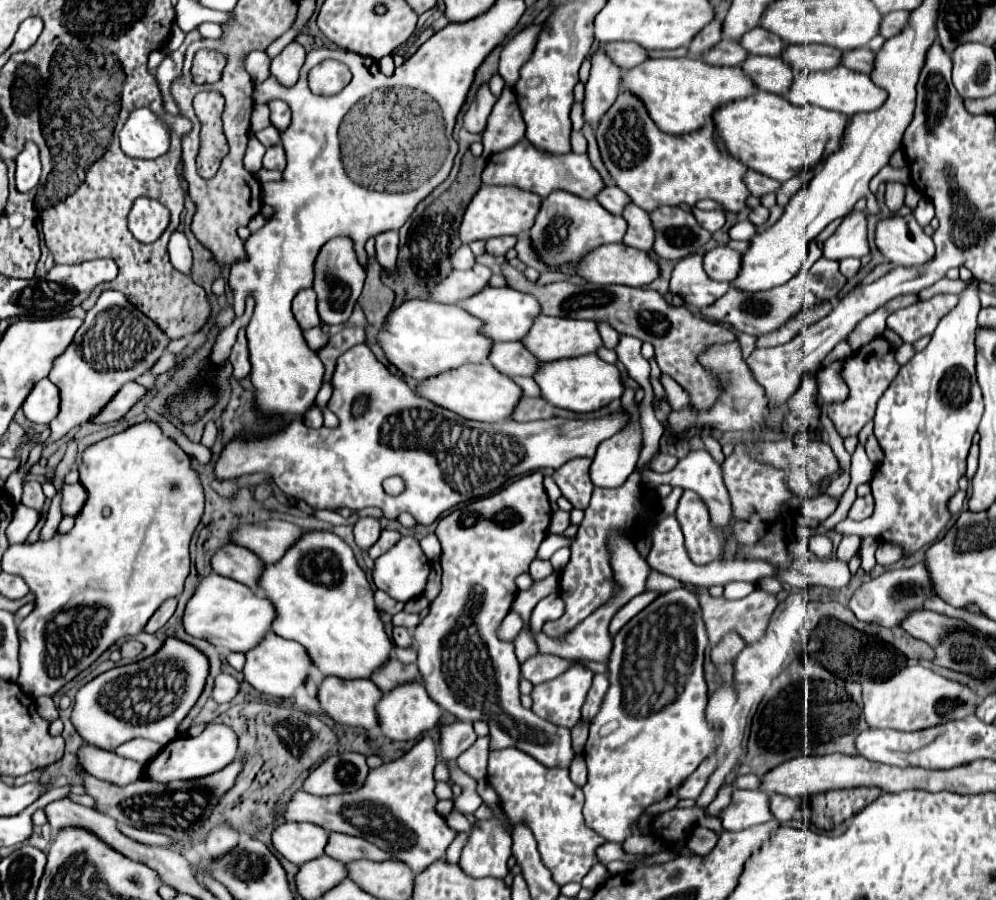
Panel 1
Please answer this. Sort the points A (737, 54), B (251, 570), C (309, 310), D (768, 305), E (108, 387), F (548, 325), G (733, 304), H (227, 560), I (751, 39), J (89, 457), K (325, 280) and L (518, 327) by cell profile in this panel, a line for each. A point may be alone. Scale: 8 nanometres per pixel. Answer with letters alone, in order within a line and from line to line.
A
B H
C
D G
E
F
I
J
K
L

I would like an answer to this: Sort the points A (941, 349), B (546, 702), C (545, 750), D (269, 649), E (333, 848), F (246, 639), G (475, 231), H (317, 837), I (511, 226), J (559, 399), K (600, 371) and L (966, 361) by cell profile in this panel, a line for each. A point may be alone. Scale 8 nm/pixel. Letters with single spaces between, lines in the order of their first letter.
A L
B
C
D
E
F
G I
H
J K

